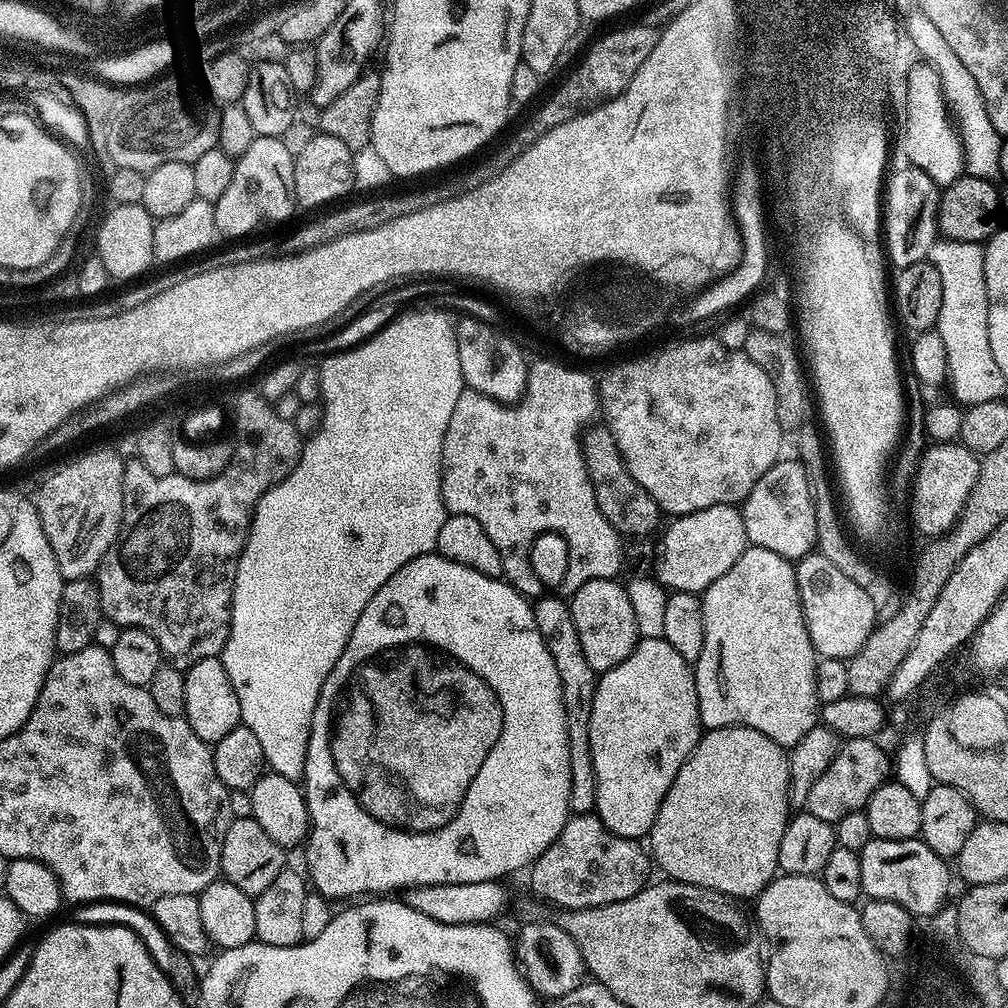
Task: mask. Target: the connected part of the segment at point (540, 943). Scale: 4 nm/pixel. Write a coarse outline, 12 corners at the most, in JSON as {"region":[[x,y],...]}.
{"region":[[524,922],[520,976],[537,997],[585,983],[574,938],[554,922]]}

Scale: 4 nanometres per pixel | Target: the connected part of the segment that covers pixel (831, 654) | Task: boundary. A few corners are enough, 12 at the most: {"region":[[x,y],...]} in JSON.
{"region":[[813,550],[795,561],[817,657],[847,661],[878,621],[867,588]]}

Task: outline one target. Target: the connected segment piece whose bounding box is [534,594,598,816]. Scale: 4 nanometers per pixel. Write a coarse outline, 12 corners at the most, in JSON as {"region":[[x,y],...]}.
{"region":[[541,595],[536,625],[562,682],[570,809],[596,807],[590,710],[598,674],[567,599]]}

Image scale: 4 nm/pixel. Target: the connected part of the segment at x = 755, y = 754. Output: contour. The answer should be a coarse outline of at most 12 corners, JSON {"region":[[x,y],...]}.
{"region":[[701,735],[652,823],[669,880],[755,898],[778,875],[788,752]]}

